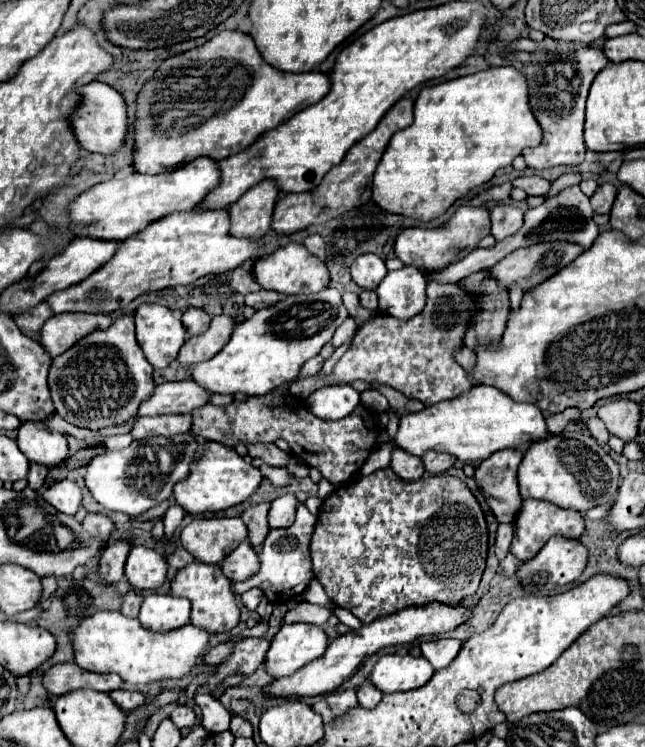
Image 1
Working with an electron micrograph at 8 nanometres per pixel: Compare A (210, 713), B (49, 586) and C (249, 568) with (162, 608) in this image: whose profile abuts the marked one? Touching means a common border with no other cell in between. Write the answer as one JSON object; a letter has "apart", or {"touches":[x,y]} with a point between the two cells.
{"A":"apart","B":"apart","C":"apart"}

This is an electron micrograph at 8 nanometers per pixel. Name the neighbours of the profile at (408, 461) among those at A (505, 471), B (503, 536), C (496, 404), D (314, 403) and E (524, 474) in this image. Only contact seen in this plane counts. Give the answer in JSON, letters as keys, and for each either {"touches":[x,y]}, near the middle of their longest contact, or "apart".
{"A":"apart","B":"apart","C":{"touches":[407,452]},"D":"apart","E":"apart"}

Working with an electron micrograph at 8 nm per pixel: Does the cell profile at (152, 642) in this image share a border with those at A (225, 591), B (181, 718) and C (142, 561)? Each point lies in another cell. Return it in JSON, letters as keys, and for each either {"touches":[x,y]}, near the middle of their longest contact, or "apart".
{"A":{"touches":[200,627]},"B":"apart","C":"apart"}

